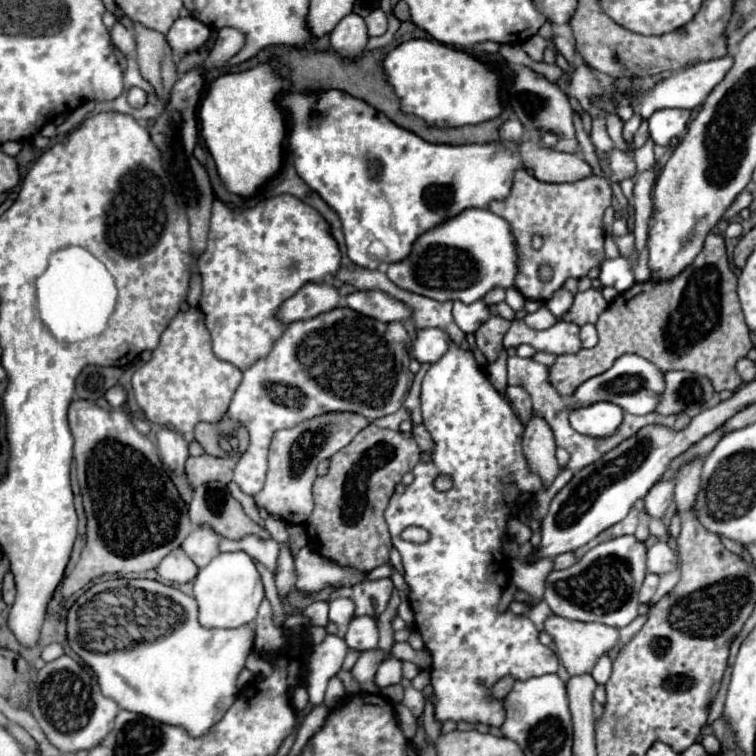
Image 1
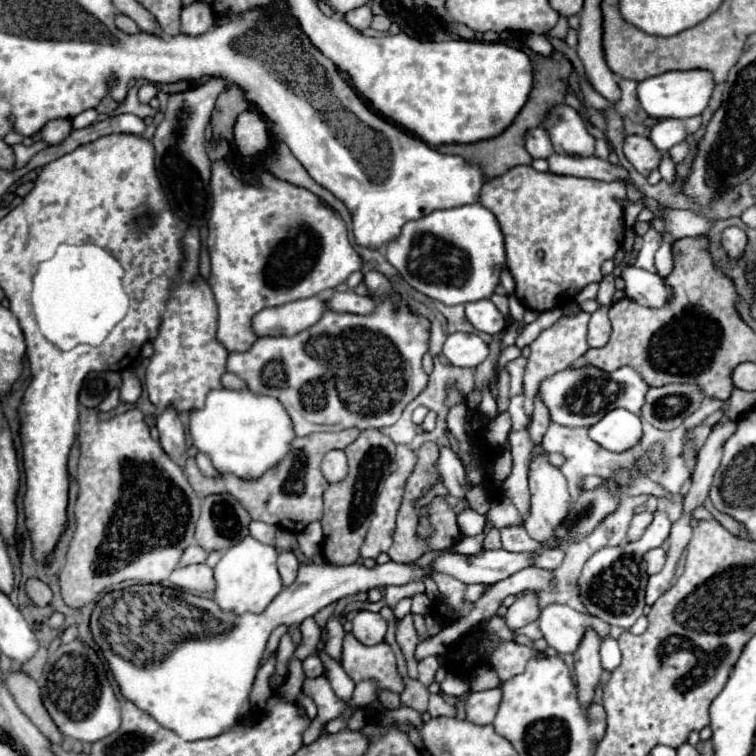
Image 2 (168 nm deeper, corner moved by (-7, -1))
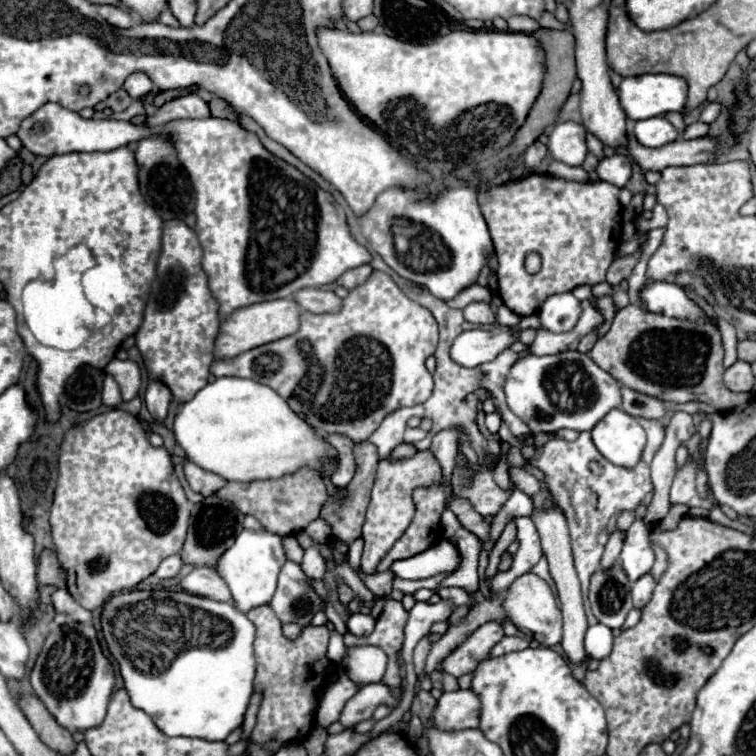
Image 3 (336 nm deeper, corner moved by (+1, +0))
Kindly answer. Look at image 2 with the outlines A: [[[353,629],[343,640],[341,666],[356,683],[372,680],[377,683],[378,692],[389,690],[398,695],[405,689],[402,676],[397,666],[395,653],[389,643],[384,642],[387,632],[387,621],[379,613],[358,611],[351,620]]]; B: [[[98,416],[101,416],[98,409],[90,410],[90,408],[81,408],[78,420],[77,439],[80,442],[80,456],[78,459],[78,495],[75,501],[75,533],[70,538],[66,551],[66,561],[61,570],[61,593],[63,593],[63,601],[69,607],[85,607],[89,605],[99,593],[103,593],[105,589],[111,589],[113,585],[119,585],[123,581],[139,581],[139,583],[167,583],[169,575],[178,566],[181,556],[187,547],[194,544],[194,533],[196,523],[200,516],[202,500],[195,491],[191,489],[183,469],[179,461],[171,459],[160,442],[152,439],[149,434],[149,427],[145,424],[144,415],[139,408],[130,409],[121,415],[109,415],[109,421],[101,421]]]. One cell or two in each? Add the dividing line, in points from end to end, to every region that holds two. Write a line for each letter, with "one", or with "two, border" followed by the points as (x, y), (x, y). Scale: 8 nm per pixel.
A: two, border (349, 633), (364, 644), (371, 645), (383, 642)
B: one

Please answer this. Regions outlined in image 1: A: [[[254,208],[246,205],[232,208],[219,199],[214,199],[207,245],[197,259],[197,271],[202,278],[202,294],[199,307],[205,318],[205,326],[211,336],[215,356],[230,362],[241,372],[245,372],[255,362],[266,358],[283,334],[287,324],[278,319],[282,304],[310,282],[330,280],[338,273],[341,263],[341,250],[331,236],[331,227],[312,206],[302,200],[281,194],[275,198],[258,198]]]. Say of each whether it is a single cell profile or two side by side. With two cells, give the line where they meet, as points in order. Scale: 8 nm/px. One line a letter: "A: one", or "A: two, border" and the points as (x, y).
A: one

